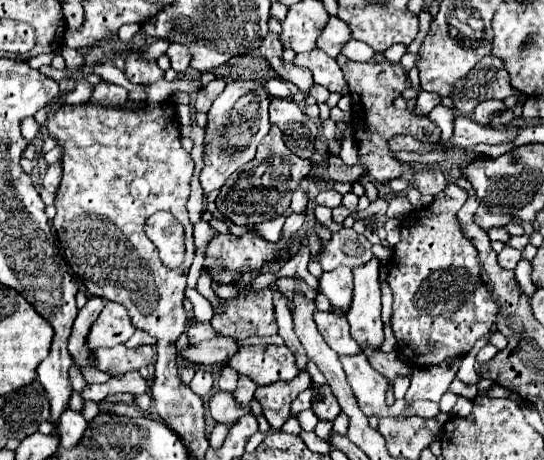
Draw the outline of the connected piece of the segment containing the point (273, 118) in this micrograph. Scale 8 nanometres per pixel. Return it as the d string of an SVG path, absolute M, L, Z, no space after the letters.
M274 97L270 101L270 125L276 125L284 133L286 147L294 155L302 159L312 157L318 125L294 101Z

